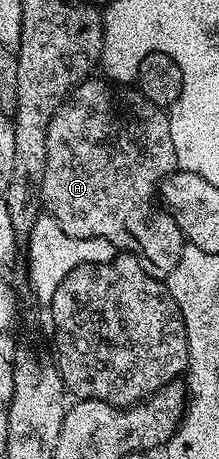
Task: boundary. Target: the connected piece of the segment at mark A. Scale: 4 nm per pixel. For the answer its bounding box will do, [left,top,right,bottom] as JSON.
[43,76,185,274]

